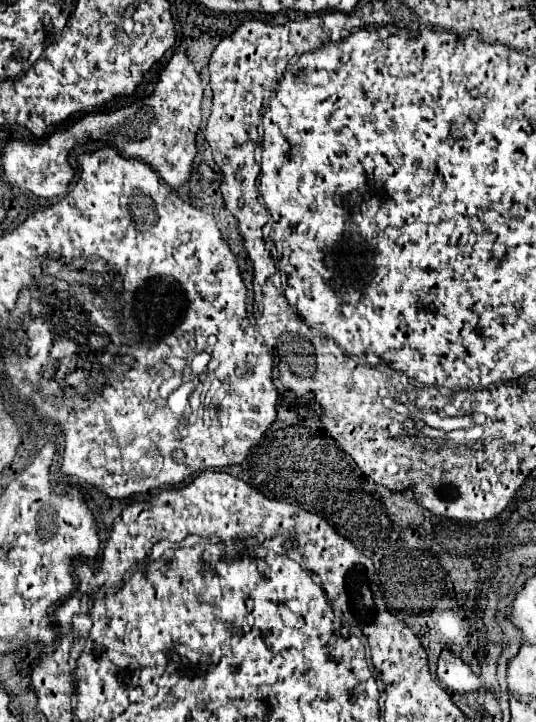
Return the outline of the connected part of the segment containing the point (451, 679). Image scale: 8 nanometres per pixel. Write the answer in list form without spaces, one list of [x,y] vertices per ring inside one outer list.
[[[442,650],[436,674],[444,686],[448,686],[452,692],[458,692],[464,696],[476,694],[482,688],[478,676],[470,670],[470,666],[464,664],[450,650]]]

